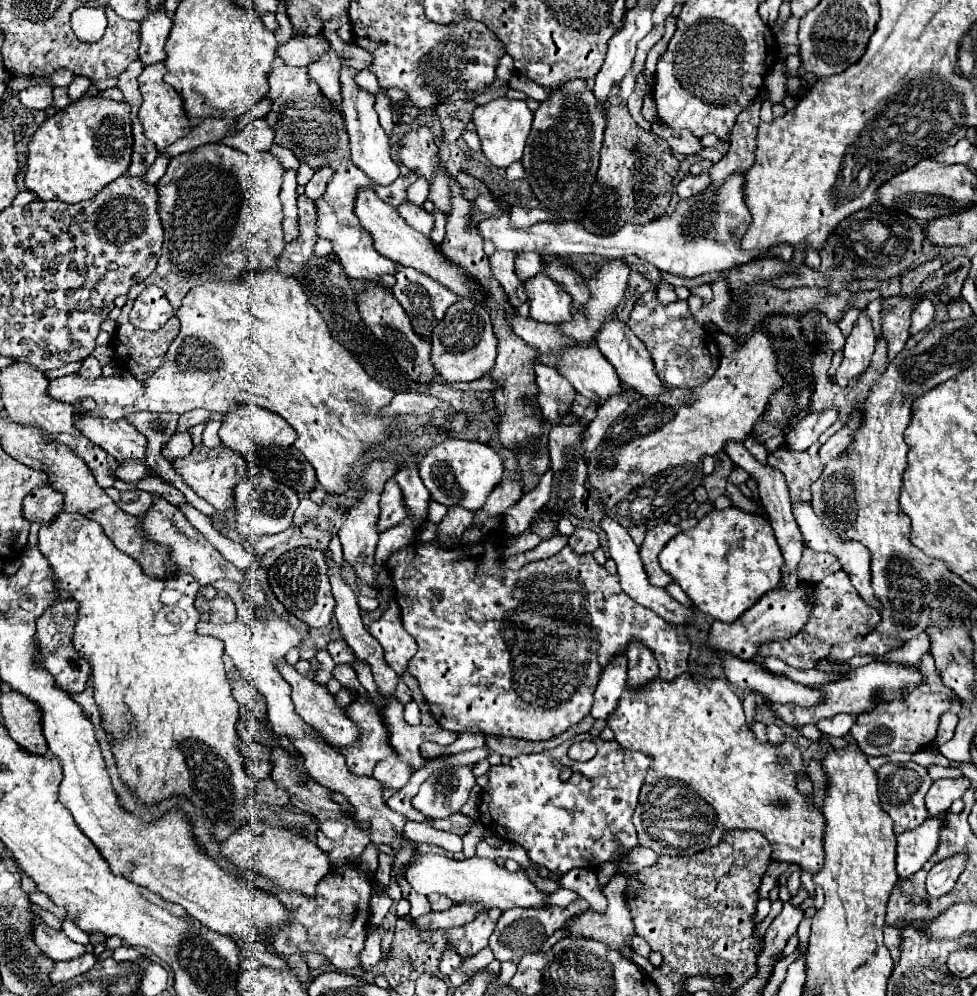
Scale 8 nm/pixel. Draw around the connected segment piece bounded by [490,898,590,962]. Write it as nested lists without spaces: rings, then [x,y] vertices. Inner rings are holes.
[[[584,898],[576,900],[574,904],[570,904],[568,908],[560,908],[560,906],[546,906],[544,910],[532,910],[530,912],[530,920],[526,920],[528,916],[528,910],[524,908],[512,908],[512,910],[506,910],[502,912],[502,916],[498,918],[496,922],[496,930],[494,934],[490,936],[490,948],[496,956],[496,960],[504,962],[504,960],[518,960],[522,958],[524,954],[532,954],[532,952],[538,952],[540,946],[544,944],[544,940],[548,936],[552,936],[560,926],[564,926],[564,922],[568,918],[572,918],[572,914],[580,914],[580,910],[588,910],[588,902]],[[520,922],[520,924],[516,924]]]

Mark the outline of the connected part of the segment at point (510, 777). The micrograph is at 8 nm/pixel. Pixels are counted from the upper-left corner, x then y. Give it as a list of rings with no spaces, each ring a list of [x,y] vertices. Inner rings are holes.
[[[580,734],[580,740],[592,740],[598,746],[598,752],[588,762],[576,762],[568,758],[568,748],[572,742],[564,742],[554,750],[544,750],[540,754],[518,756],[512,760],[510,766],[490,766],[488,770],[488,784],[482,788],[482,804],[480,804],[480,822],[492,832],[492,822],[496,822],[494,832],[502,840],[510,840],[520,844],[532,862],[546,866],[552,874],[566,874],[572,868],[594,868],[602,862],[608,862],[620,854],[620,850],[632,850],[636,840],[636,830],[632,826],[632,814],[638,804],[640,788],[644,784],[646,772],[650,768],[652,758],[642,752],[632,752],[620,748],[616,740],[604,742],[602,738]],[[562,768],[572,770],[572,778],[562,782],[560,772]]]

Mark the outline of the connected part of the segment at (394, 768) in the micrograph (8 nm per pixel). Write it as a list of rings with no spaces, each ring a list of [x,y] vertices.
[[[394,752],[376,764],[374,776],[378,778],[378,782],[382,782],[384,788],[400,790],[410,780],[412,768],[398,752]]]

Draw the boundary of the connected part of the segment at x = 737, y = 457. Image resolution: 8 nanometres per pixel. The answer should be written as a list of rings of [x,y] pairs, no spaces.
[[[730,442],[728,446],[724,446],[724,450],[728,452],[728,456],[734,460],[736,466],[744,468],[758,484],[758,492],[760,492],[760,500],[764,504],[764,510],[770,518],[770,524],[774,528],[774,534],[776,534],[776,540],[778,540],[778,546],[784,554],[784,566],[788,570],[796,570],[798,566],[798,560],[802,556],[802,550],[804,550],[804,542],[802,542],[802,534],[800,534],[800,528],[794,520],[794,514],[792,514],[792,508],[790,508],[790,492],[788,492],[788,486],[784,482],[784,474],[768,464],[762,464],[758,462],[746,448],[742,442]]]

